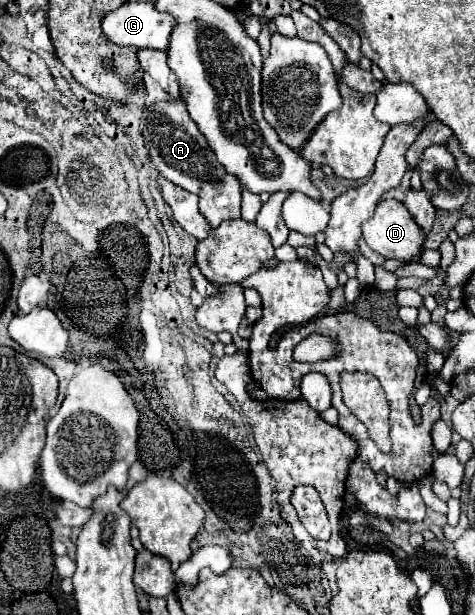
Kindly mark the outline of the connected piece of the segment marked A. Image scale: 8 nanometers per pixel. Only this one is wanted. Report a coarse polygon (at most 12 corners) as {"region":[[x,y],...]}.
{"region":[[184,101],[150,109],[158,173],[200,197],[218,227],[240,219],[240,183],[216,161]]}

